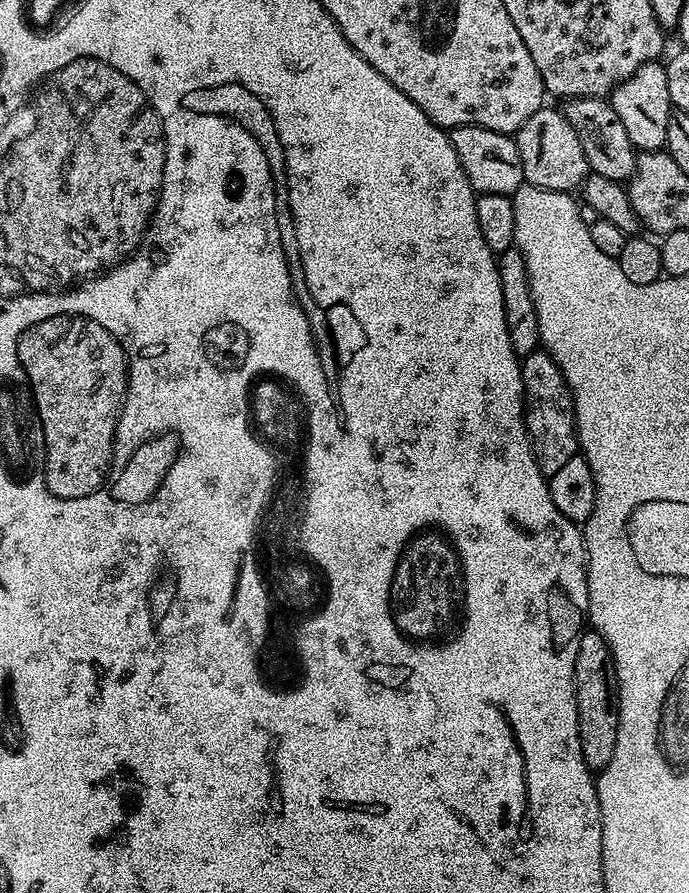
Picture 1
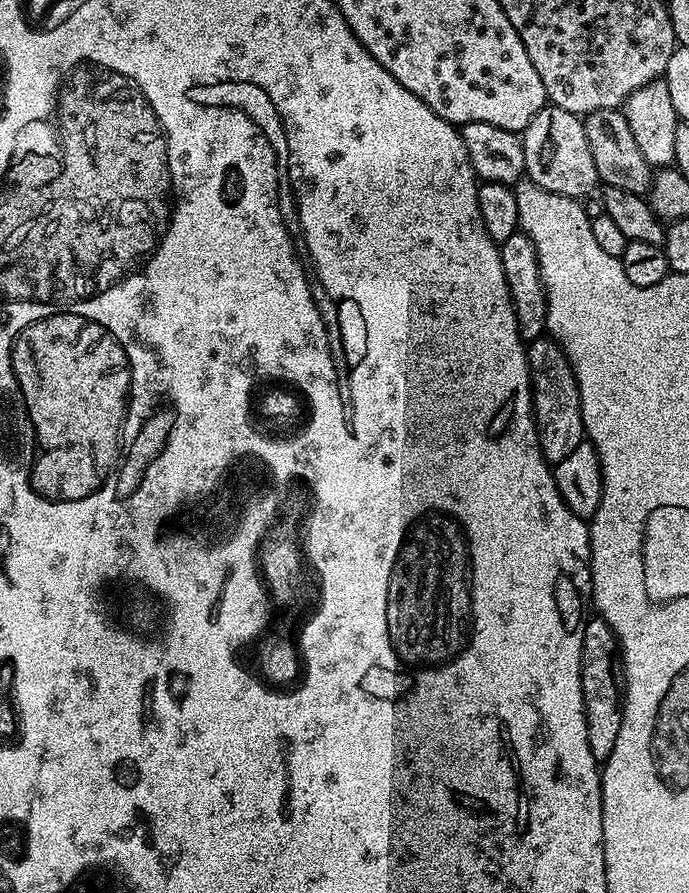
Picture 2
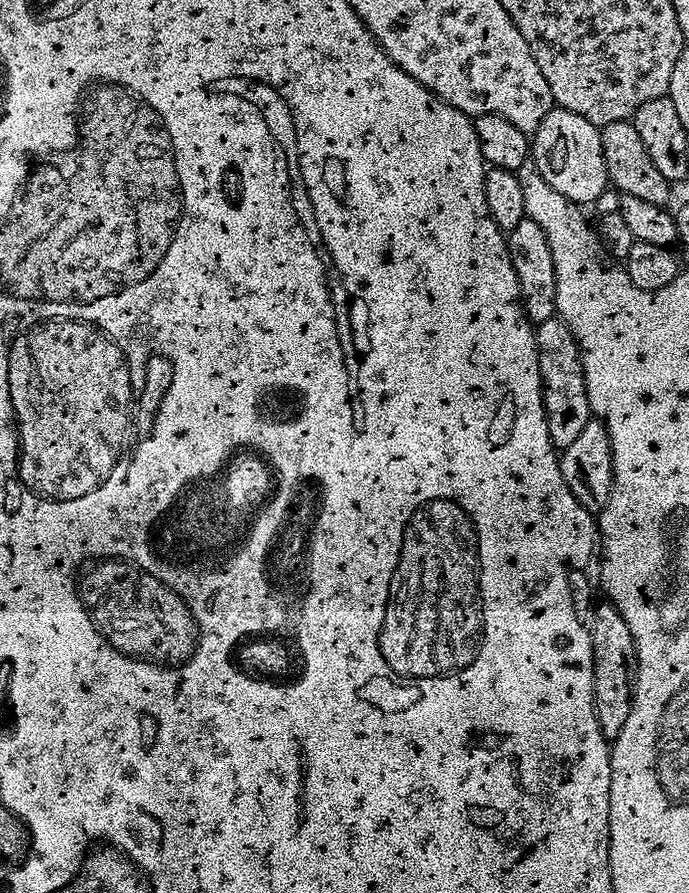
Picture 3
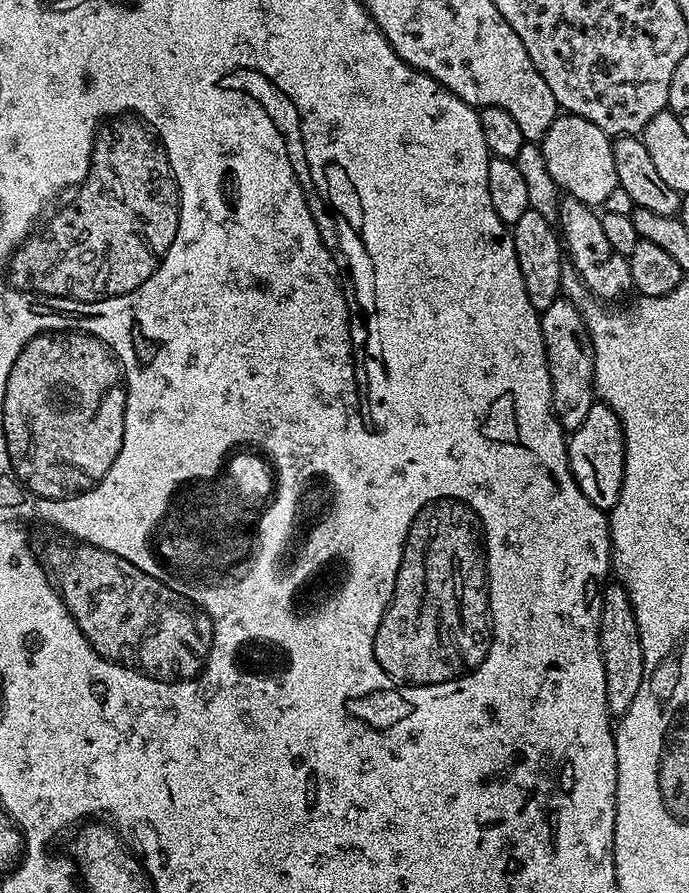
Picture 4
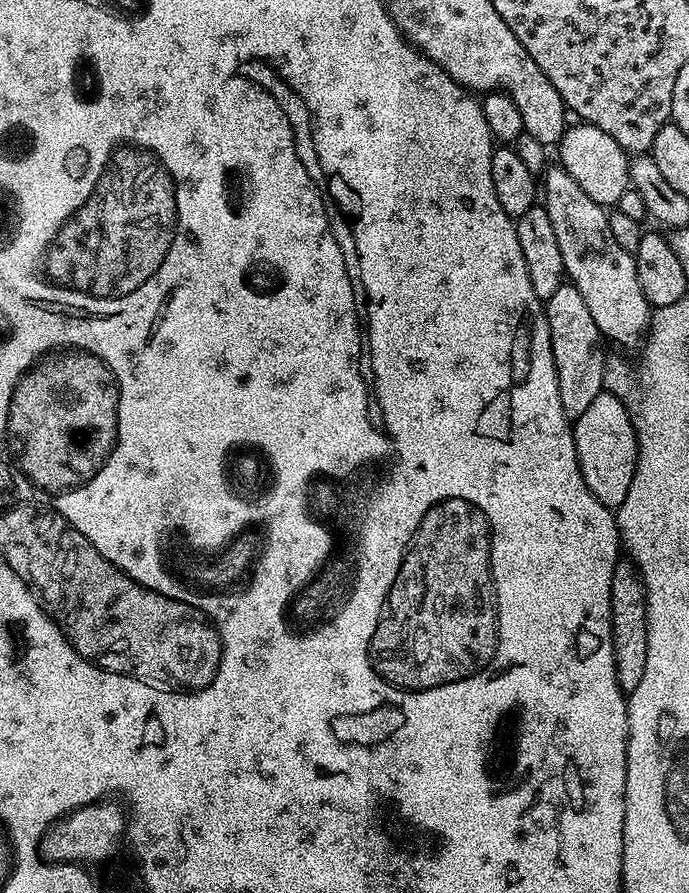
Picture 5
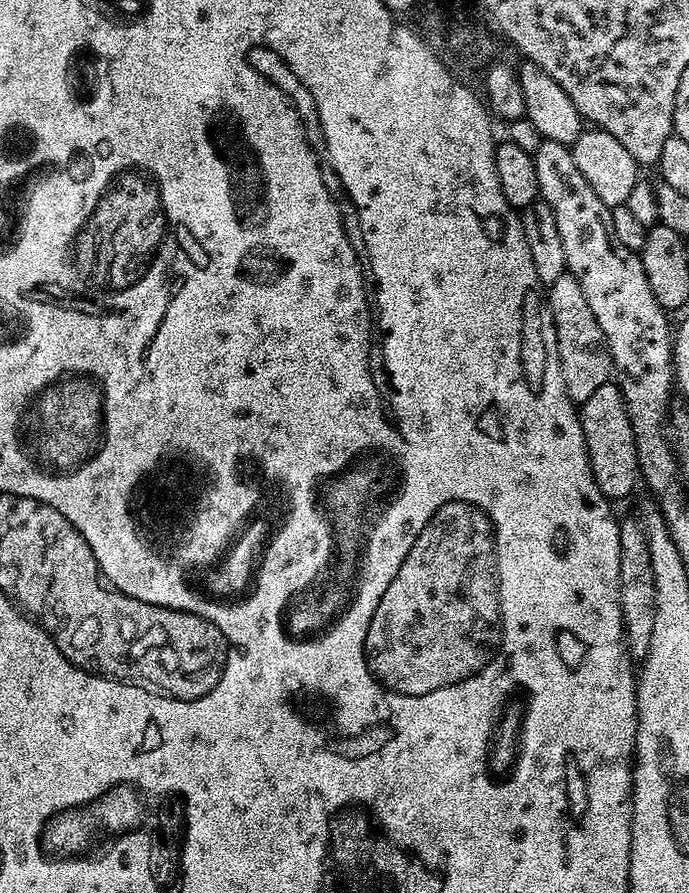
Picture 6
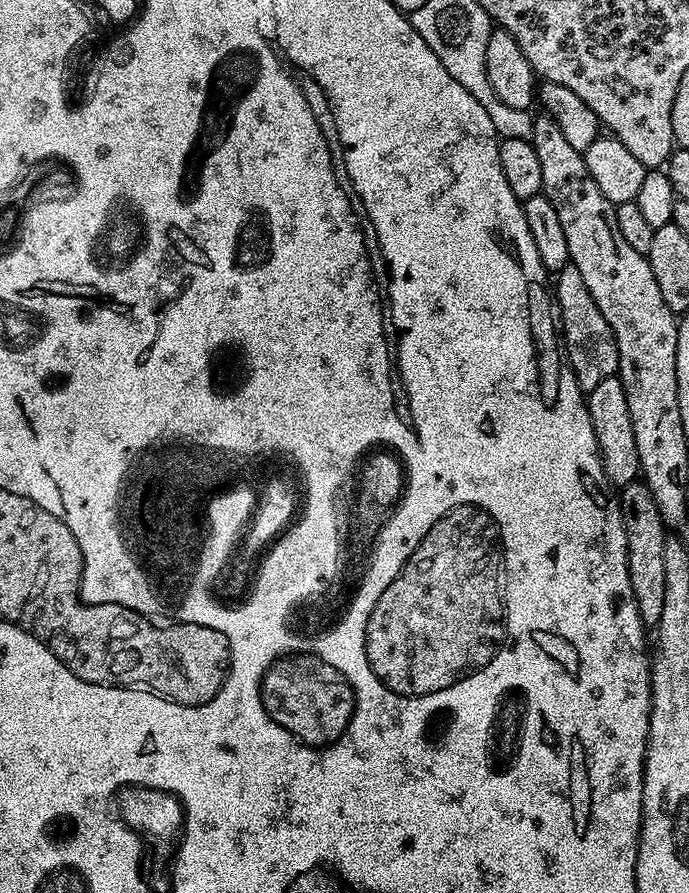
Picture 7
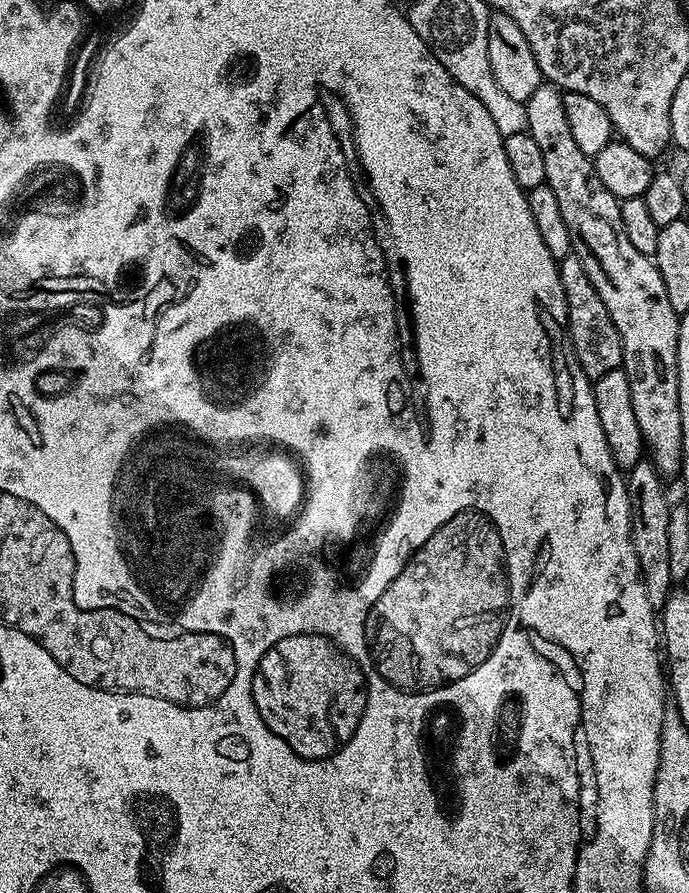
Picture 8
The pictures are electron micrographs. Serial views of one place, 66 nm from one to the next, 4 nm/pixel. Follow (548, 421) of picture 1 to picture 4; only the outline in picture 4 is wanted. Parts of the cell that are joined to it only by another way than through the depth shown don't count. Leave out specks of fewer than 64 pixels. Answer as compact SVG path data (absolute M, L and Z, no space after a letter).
M567 298L555 300L546 311L540 313L542 338L546 346L546 362L550 372L552 391L552 413L565 433L572 433L586 422L590 406L594 402L594 358L588 331L575 304Z

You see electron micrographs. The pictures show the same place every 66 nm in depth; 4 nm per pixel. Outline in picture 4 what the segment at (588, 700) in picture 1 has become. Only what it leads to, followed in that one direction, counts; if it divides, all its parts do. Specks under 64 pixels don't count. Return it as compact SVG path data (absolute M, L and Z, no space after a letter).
M618 582L609 583L600 598L600 653L606 670L608 711L619 718L630 710L630 702L634 702L634 694L638 694L638 686L642 686L644 659L632 603L628 592Z

